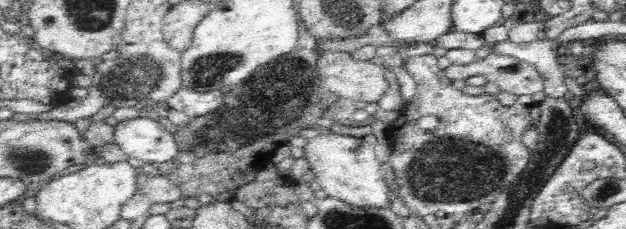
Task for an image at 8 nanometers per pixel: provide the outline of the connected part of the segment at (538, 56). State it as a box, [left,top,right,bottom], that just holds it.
[491,38,568,97]

